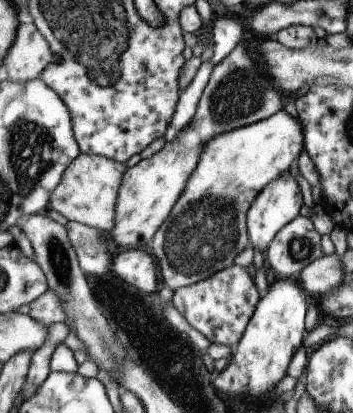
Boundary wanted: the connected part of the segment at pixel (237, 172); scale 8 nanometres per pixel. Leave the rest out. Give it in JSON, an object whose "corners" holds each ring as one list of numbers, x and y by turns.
{"corners":[[286,108,250,126,208,139,202,145,198,163,190,173,190,179,186,181,182,195,178,197,167,219,160,223,160,227,150,239,150,253,158,267,160,286,173,290,187,287,234,264,234,257,249,246,245,223,246,211,256,199,256,195,268,183,274,181,278,175,288,173,290,164,294,158,298,159,302,147,301,124,286,113]]}

